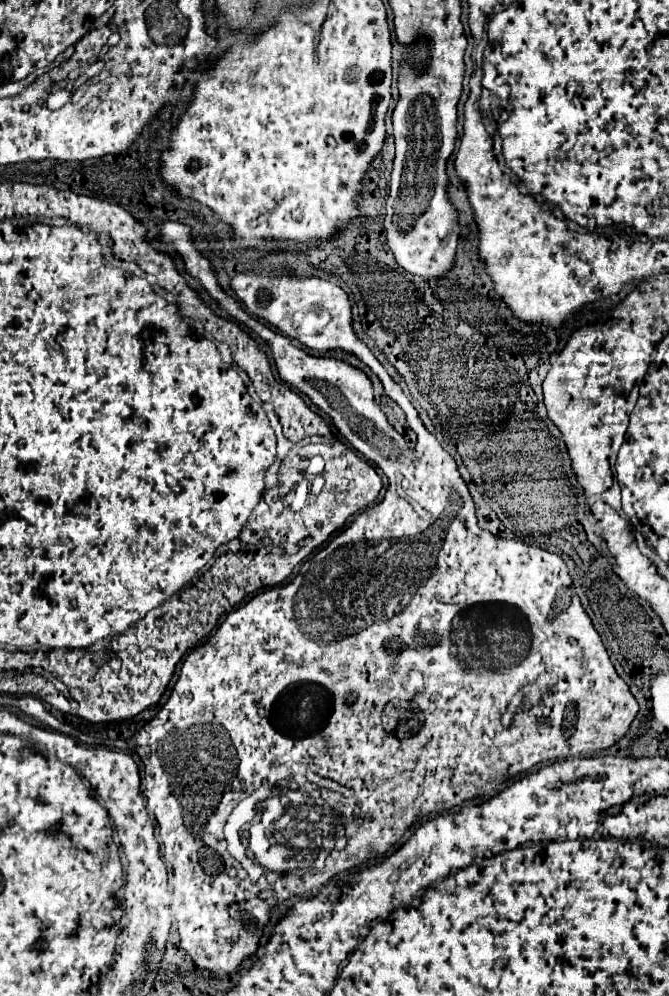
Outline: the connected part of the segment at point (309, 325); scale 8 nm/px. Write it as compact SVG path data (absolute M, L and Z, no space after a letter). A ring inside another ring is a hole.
M159 222L159 224L157 224L157 238L159 238L159 240L161 240L161 242L169 242L169 244L173 244L173 246L175 246L175 252L177 252L177 254L179 254L179 256L181 256L181 258L183 258L183 262L185 262L185 270L187 270L187 272L189 272L189 274L191 274L191 276L193 276L193 278L197 278L197 280L199 280L199 282L201 282L201 286L203 286L203 288L205 288L205 292L207 292L207 294L209 294L209 296L211 296L211 298L213 298L213 300L217 300L217 304L219 304L219 308L221 308L221 310L225 310L225 312L227 312L227 314L229 314L229 316L231 316L231 318L233 318L233 320L235 320L235 322L239 322L239 324L244 324L244 325L243 325L243 326L245 326L245 327L247 327L247 328L249 328L249 330L253 330L253 332L255 332L255 334L257 334L257 336L259 336L259 338L261 338L261 340L265 340L265 342L267 342L267 346L269 346L269 350L271 350L271 354L273 354L273 360L275 360L275 364L277 364L277 372L279 372L279 378L281 378L281 380L283 380L283 382L285 382L285 384L289 384L289 386L293 386L293 388L297 388L297 390L299 390L299 392L303 392L303 394L305 394L305 396L309 396L309 400L311 400L311 402L313 402L313 404L315 404L315 406L317 406L317 408L321 408L321 410L323 410L323 412L325 412L325 414L327 414L327 416L329 416L329 418L331 418L331 422L333 422L333 424L335 424L335 428L337 428L337 432L339 432L339 434L341 434L341 436L343 436L343 438L345 438L345 440L347 440L347 442L349 442L349 444L351 444L351 440L349 440L349 438L347 438L347 436L351 436L351 434L347 434L347 432L349 432L349 430L359 430L359 428L361 428L361 432L363 432L363 444L375 444L375 446L377 446L377 444L381 444L381 448L383 448L383 450L385 450L385 454L411 454L411 456L409 456L409 458L411 458L411 462L409 462L409 464L405 464L405 466L403 466L403 468L405 468L405 472L403 472L403 476L401 476L401 484L403 484L403 488L387 488L387 494L385 494L385 498L383 498L383 502L379 502L379 504L377 504L377 506L371 506L371 508L367 508L367 510L363 510L363 512L361 512L361 514L359 514L359 516L357 516L357 518L355 518L355 520L353 520L353 522L351 522L351 526L349 526L349 528L347 528L347 530L343 530L343 532L341 532L341 534L339 534L339 536L335 536L335 538L333 538L333 540L331 540L331 542L329 542L329 544L327 544L327 546L325 546L325 548L323 548L323 550L319 550L319 552L317 552L317 554L315 554L315 560L311 560L311 558L309 558L309 560L307 560L307 562L305 562L305 564L303 564L303 566L301 566L301 572L299 572L299 574L297 574L297 576L295 576L295 580L293 580L293 582L289 582L289 584L285 584L285 586L283 586L283 588L281 588L281 590L263 590L263 592L259 592L259 594L255 594L255 596L253 596L253 598L251 598L251 600L249 600L249 602L245 602L245 604L243 604L243 606L239 606L239 608L237 608L237 610L233 610L233 612L229 612L229 614L227 614L227 618L225 618L225 622L223 622L223 624L221 624L221 626L219 626L219 628L217 628L217 632L215 632L215 634L213 634L213 636L211 636L211 638L209 638L209 640L207 640L207 642L205 642L205 644L201 644L201 646L197 646L197 648L195 648L195 650L193 650L193 652L191 652L191 654L189 654L189 656L187 656L187 658L185 658L185 662L183 662L183 666L181 666L181 672L179 672L179 678L177 678L177 682L175 682L175 686L173 686L173 690L171 690L171 692L177 692L177 694L173 694L173 696L171 696L171 698L169 698L169 700L167 700L167 704L165 704L165 706L163 706L163 708L161 708L161 712L157 712L157 716L155 716L155 718L153 718L153 720L151 720L151 722L147 722L147 724L145 724L145 726L143 726L143 728L141 728L141 732L137 732L137 748L135 748L135 752L137 752L137 756L139 756L139 758L141 758L141 762L143 762L143 764L145 764L145 780L143 780L143 792L145 792L145 796L147 796L147 808L149 808L149 810L151 810L151 812L153 812L153 814L155 814L155 818L157 818L157 824L159 824L159 836L161 836L161 842L163 842L163 846L165 846L165 856L167 856L167 860L169 860L169 862L173 862L173 866L177 866L177 878L173 878L173 904L171 904L171 906L173 906L173 912L175 912L175 918L177 918L177 924L179 924L179 934L181 934L181 948L183 948L183 950L185 950L185 952L187 952L187 954L189 954L189 956L191 956L191 958L193 958L193 962L195 962L195 966L201 966L201 968L205 968L205 970L209 970L209 972L211 972L211 974L215 974L215 976L219 976L219 978L223 978L223 976L229 976L229 974L235 974L235 972L237 972L237 968L239 968L239 964L241 964L241 962L243 962L243 960L245 960L245 958L247 958L247 956L251 956L251 954L253 954L253 952L255 952L255 950L257 950L257 946L259 946L259 938L261 938L261 934L263 934L263 926L265 926L265 924L267 924L267 918L269 918L269 910L271 910L271 908L273 908L273 906L276 906L276 905L278 905L278 904L279 904L279 902L293 902L293 900L297 900L297 898L299 898L299 896L301 896L301 890L303 890L303 892L307 892L307 890L309 890L309 892L311 892L311 890L313 890L313 880L311 880L311 878L309 878L309 876L311 876L311 874L309 874L309 872L307 872L307 870L303 870L303 874L293 874L293 876L283 876L283 878L281 878L281 880L279 880L279 882L277 882L277 884L275 884L275 888L273 888L273 890L271 890L271 892L273 892L273 897L270 897L270 898L268 898L268 899L265 899L265 894L257 894L257 892L253 892L253 882L251 882L251 878L249 878L249 876L247 876L247 872L245 872L245 870L243 870L243 868L239 868L239 862L237 862L237 860L233 860L233 858L231 858L231 856L229 856L229 854L227 854L227 848L225 848L225 836L223 836L223 826L225 826L225 822L227 822L227 818L229 818L229 814L231 814L231 812L233 812L233 808L235 808L235 806L237 806L237 804L239 804L239 802L241 802L241 800L243 800L243 798L245 798L245 796L249 796L249 794L251 794L251 792L253 792L253 790L255 790L255 788L259 788L259 786L261 786L261 784L263 784L263 782L269 782L269 780L273 780L273 778L271 778L271 776L283 776L283 764L301 764L301 760L303 760L303 758L311 758L311 760L313 760L313 770L315 770L315 772L317 772L317 774L321 774L321 772L323 772L323 778L331 778L331 780L335 780L335 782L339 782L339 784L341 784L341 786L345 786L345 788L349 788L349 790L341 790L341 792L337 792L337 790L327 790L327 792L323 792L323 796L325 796L325 794L327 794L327 800L331 800L331 802L333 802L333 808L335 808L335 812L337 812L337 814L341 814L341 816L345 816L345 818L347 818L347 816L349 816L349 818L351 818L351 820L355 820L355 816L359 816L359 818L361 818L361 822L359 822L359 828L355 828L355 834L353 834L353 836L351 836L351 838L347 838L347 840L349 840L349 844L351 844L351 866L357 866L357 864L361 864L361 862L363 862L363 860L365 860L365 858L367 858L367 852L377 852L377 854L385 854L385 852L387 852L387 850L389 850L389 848L391 848L391 846L393 846L393 844L395 844L395 842L397 842L397 840L399 840L399 838L401 838L401 836L403 836L403 832L405 832L405 830L407 830L407 828L409 828L409 826L411 826L411 824L413 824L413 822L415 822L415 820L417 820L417 816L419 816L419 818L423 818L423 816L427 816L427 814L437 814L437 812L443 812L443 810L449 810L449 808L453 808L453 806L457 806L457 804L463 804L463 802L467 802L467 800L471 800L471 798L475 798L475 796L481 796L481 794L485 794L485 792L489 792L489 790L491 790L491 788L497 788L497 786L499 786L499 784L501 784L501 782L505 782L505 780L509 780L509 778L513 778L513 776L517 776L517 774L521 774L521 772L525 772L525 770L529 770L529 768L531 768L531 766L535 766L535 764L539 764L539 762L555 762L555 760L563 760L563 758L567 758L567 756L583 756L583 754L587 754L587 752L595 752L595 750L605 750L605 748L609 748L609 746L613 746L613 744L615 744L615 742L617 742L617 740L619 740L619 738L621 738L621 736L623 736L623 734L625 734L625 732L627 732L627 730L629 730L629 726L631 726L631 722L633 722L633 718L635 718L635 714L637 714L637 710L639 710L639 706L637 706L637 700L635 700L635 698L633 698L633 694L631 694L631 692L629 692L629 688L627 688L627 684L625 684L625 682L623 682L623 680L621 680L621 678L619 678L619 676L617 676L617 672L615 672L615 668L613 668L613 664L611 664L611 660L609 660L609 656L607 656L607 652L605 652L605 646L603 646L603 642L601 642L601 638L599 638L599 634L597 634L597 632L595 632L595 628L593 628L593 624L591 624L591 620L589 620L589 616L587 616L587 614L585 614L585 610L583 610L583 606L581 606L581 602L579 602L579 598L577 598L577 594L575 594L575 590L573 590L573 586L571 586L571 578L569 578L569 572L567 572L567 566L565 566L565 564L563 564L563 560L561 560L561 558L559 558L559 556L555 556L555 554L549 554L549 552L545 552L545 550L541 550L541 548L535 548L535 546L527 546L527 544L523 544L523 542L515 542L515 540L505 540L505 538L501 538L501 536L495 536L495 534L491 534L491 532L487 532L487 530L481 530L481 528L479 528L479 526L477 526L477 518L475 518L475 506L473 506L473 498L471 498L471 494L469 494L469 490L467 490L467 484L465 484L465 482L463 482L463 478L461 478L461 474L459 474L459 470L457 470L457 464L455 464L455 460L453 460L453 456L451 456L451 454L449 454L449 452L445 452L445 450L443 450L443 448L441 448L441 444L439 444L439 442L437 442L437 438L435 438L435 436L433 436L433 434L431 434L431 432L429 432L429 430L427 430L427 428L425 428L425 426L423 426L423 422L421 422L421 418L419 418L419 414L417 414L417 410L415 410L415 408L413 408L413 404L411 404L411 402L409 402L409 398L407 398L407 396L405 396L405 394L403 394L403 390L401 390L401 386L399 386L399 384L397 384L397 382L393 382L393 378L391 378L391 376L389 376L389 374L387 374L387 370L385 370L385 368L383 368L383 366L381 366L381 364L379 364L379 360L377 360L377 358L375 358L375 356L373 356L373 352L371 352L371 350L369 350L369 348L367 348L367 346L365 346L365 344L363 344L363 342L359 342L359 338L357 338L357 336L355 336L355 332L353 332L353 326L351 326L351 306L349 306L349 300L347 300L347 294L345 294L345 292L343 292L343 290L341 290L341 288L339 288L339 286L335 286L335 284L329 284L329 282L325 282L325 280L321 280L321 278L299 278L299 276L293 276L293 274L285 274L285 272L281 272L281 274L269 274L269 276L263 276L263 274L239 274L239 276L235 276L235 278L233 278L233 280L231 280L231 290L233 290L233 292L235 292L235 294L237 294L237 298L241 298L241 300L243 300L243 304L245 304L245 308L247 308L247 312L249 312L249 314L251 314L251 316L249 316L249 314L247 314L247 312L245 312L245 310L243 310L243 308L241 308L241 306L239 306L239 304L237 304L237 300L235 300L235 298L231 298L231 296L227 296L227 294L225 294L225 291L223 291L223 290L222 290L222 289L221 289L221 288L219 288L219 284L218 284L218 281L217 281L217 277L216 277L216 275L215 275L215 274L213 274L213 270L211 270L211 268L209 268L209 260L205 260L205 258L203 258L203 256L201 256L201 254L199 254L199 252L197 252L197 250L195 250L195 240L191 240L191 236L189 236L189 228L187 228L187 226L185 226L185 224L179 224L179 222ZM253 316L261 316L261 318L263 318L263 320L265 320L265 322L269 322L269 324L271 324L271 326L275 326L275 328L277 328L277 330L279 330L279 332L281 332L281 334L287 334L287 336L289 336L289 338L291 338L291 340L297 340L297 342L301 342L301 344L303 344L303 346L305 346L305 348L311 348L311 350L319 350L319 352L327 352L327 350L343 350L343 352L349 352L349 354L353 354L353 356L357 356L357 358L359 358L359 360L361 360L361 362L363 362L363 364L367 364L367 366L369 366L369 368L371 368L371 370L373 370L373 372L375 372L375 374L377 374L377 376L379 376L379 380L381 380L381 382L383 382L383 388L385 388L385 394L387 394L387 396L389 396L389 398L391 398L391 400L395 400L395 402L397 402L397 404L399 404L399 406L401 406L401 410L403 410L403 412L405 412L405 416L407 416L407 424L409 424L409 428L411 428L411 430L413 430L413 432L415 432L415 434L417 434L417 446L415 446L415 450L413 450L413 452L411 452L411 448L407 448L407 446L405 446L405 440L403 440L403 436L401 436L401 434L399 434L399 432L395 432L395 428L393 428L393 426L391 426L391 424L389 424L389 420L387 420L387 416L385 416L385 414L383 414L383 412L381 412L381 408L379 408L379 406L377 406L377 404L375 404L375 400L373 400L373 386L371 386L371 380L369 380L369 378L367 378L367 376L365 376L365 372L361 372L361 370L359 370L359 368L353 368L353 366L351 366L351 364L347 364L347 362L343 362L343 360L325 360L325 358L317 358L317 356L309 356L309 354L305 354L305 350L303 350L303 348L295 348L295 346L293 346L293 344L289 344L289 338L285 338L285 336L281 336L281 334L277 334L277 332L273 332L273 330L271 330L271 328L267 328L267 326L265 326L265 324L261 324L261 322L259 322L259 320L255 320L255 318L253 318ZM411 670L417 670L417 672L421 672L421 674L423 674L423 678L425 678L425 692L417 692L417 694L409 694L409 692L407 692L407 690L405 690L405 688L403 688L403 684L405 684L405 682L407 682L407 676L409 676L409 672L411 672ZM543 672L553 672L553 674L555 674L555 676L557 676L557 684L555 684L555 692L549 692L549 693L548 693L548 694L544 694L544 695L543 695L543 697L542 697L542 701L541 701L541 704L540 704L540 705L539 705L539 706L537 706L537 707L534 707L534 708L532 708L532 709L531 709L531 710L529 710L529 711L526 711L526 712L525 712L525 711L520 711L520 712L518 712L518 713L516 713L516 715L515 715L515 716L514 716L514 718L513 718L513 720L511 720L511 732L509 732L509 730L507 730L507 726L503 726L503 724L501 724L501 718L503 718L503 714L505 714L505 708L507 708L507 702L509 702L509 700L511 700L511 696L513 696L513 694L515 694L515 692L519 692L519 690L521 690L521 688L523 688L523 686L525 686L525 684L529 684L529 682L533 682L533 680L535 680L535 676L539 676L539 674L543 674ZM383 714L385 714L385 722L387 722L387 720L389 720L389 716L391 716L391 722L395 722L395 716L397 716L397 720L399 720L399 728L401 728L401 724L403 724L403 732L397 732L397 728L395 728L395 730L391 730L391 732L389 732L389 730L387 730L387 728L385 728L385 724L383 724ZM545 719L548 719L548 720L549 720L549 722L548 722L548 723L547 723L547 724L546 724L546 723L544 723L544 724L543 724L543 721L544 721L544 720L545 720Z

